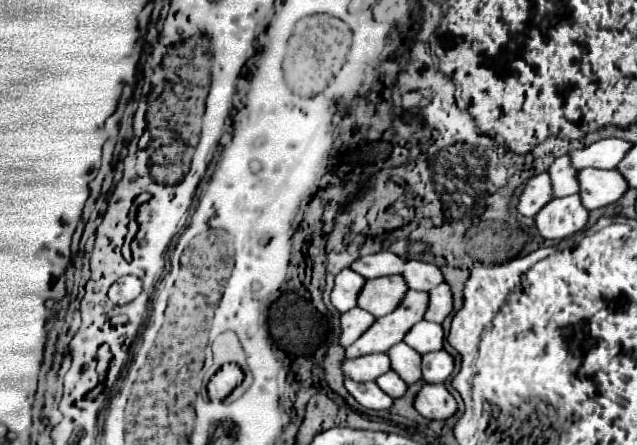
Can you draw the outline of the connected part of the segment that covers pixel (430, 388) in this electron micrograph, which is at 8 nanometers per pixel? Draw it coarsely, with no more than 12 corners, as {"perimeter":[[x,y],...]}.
{"perimeter":[[423,385],[415,409],[425,419],[445,421],[457,413],[445,385]]}

